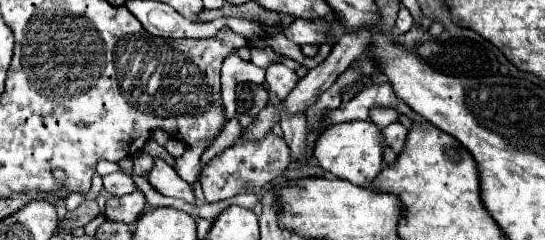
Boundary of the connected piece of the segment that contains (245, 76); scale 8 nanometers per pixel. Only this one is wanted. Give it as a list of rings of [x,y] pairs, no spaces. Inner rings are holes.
[[[236,53],[228,55],[222,63],[222,101],[226,107],[226,119],[232,119],[236,113],[234,105],[234,87],[236,83],[264,83],[264,69],[256,67],[250,61],[242,61]]]

